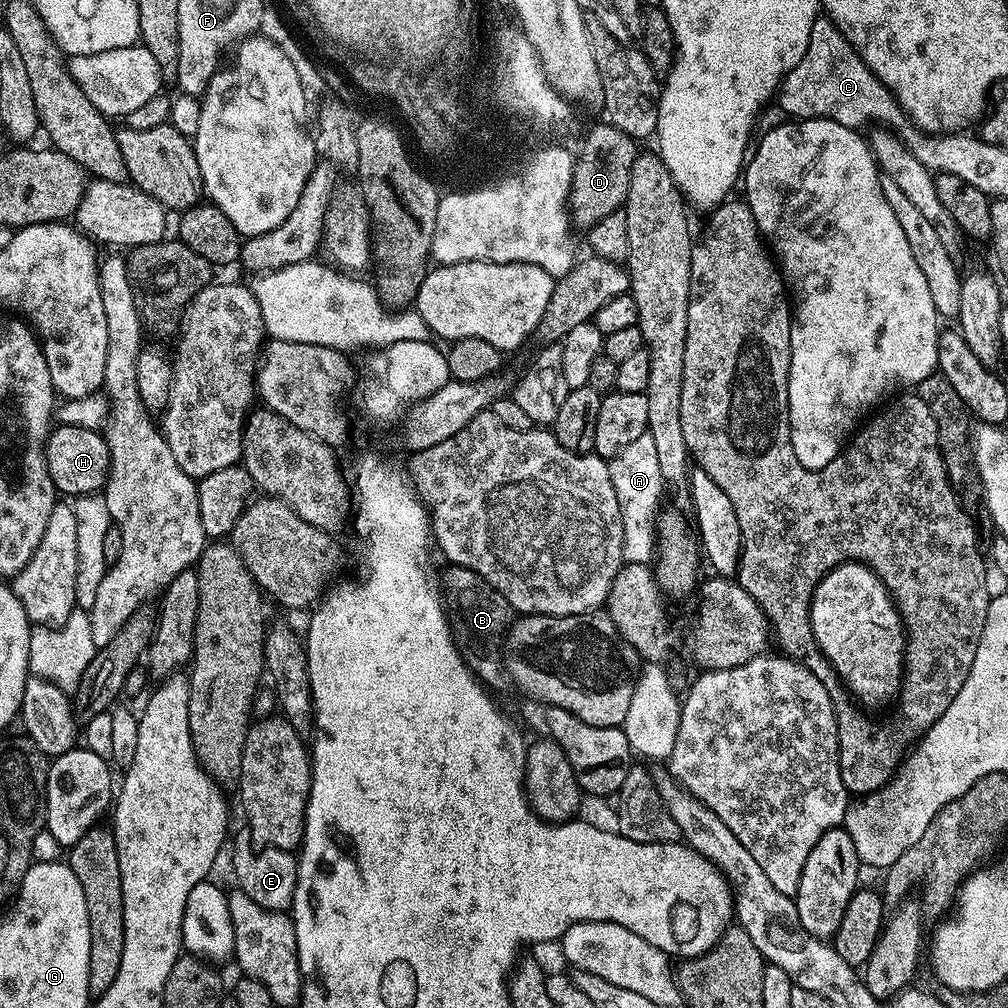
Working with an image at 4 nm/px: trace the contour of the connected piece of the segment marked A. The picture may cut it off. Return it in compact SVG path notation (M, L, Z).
M648 431L643 432L635 442L630 442L630 446L608 460L608 469L610 482L614 482L614 494L618 494L618 510L622 514L625 561L629 564L651 565L658 552L658 517L662 511L660 499L666 493L654 438L650 438Z

